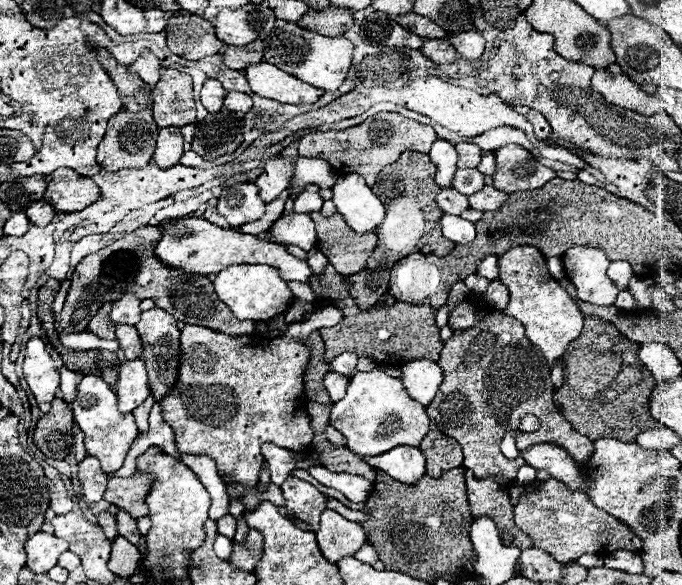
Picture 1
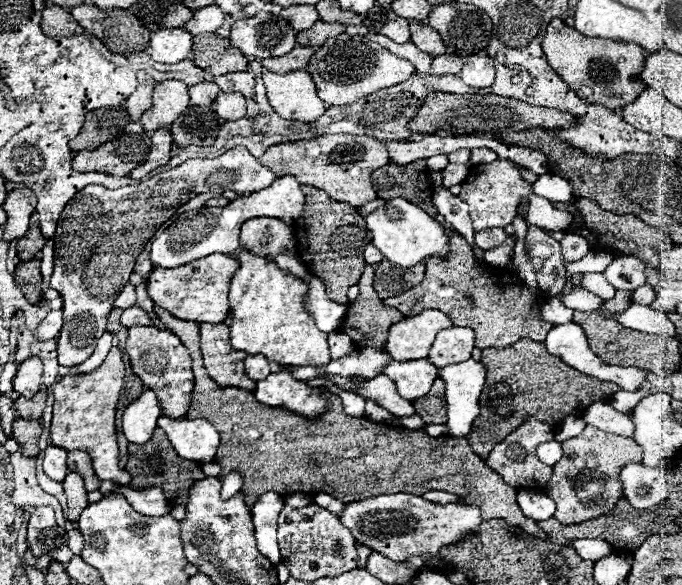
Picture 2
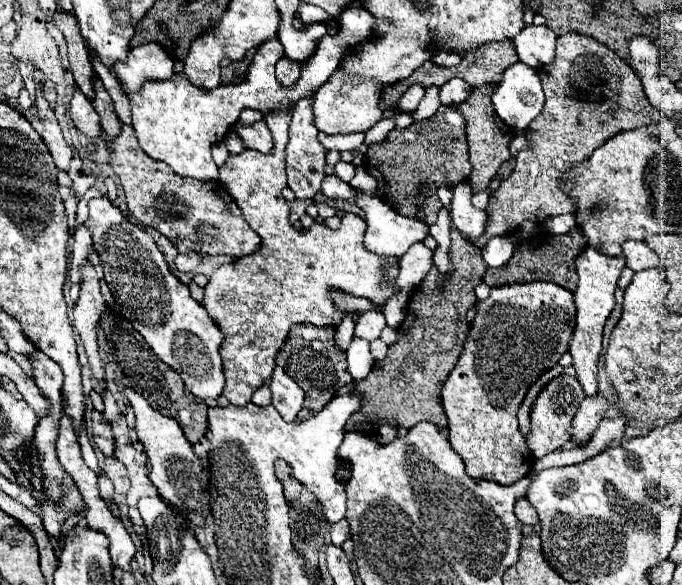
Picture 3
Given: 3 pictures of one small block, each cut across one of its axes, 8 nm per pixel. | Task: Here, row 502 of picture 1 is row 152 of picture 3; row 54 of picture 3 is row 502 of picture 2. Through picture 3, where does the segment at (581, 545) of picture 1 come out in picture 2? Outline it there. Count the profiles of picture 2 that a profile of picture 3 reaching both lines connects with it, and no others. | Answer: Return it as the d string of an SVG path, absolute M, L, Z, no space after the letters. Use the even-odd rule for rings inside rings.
M590 424L580 436L562 442L562 450L564 456L554 466L554 474L544 486L544 494L556 502L554 518L564 526L580 524L584 520L608 514L624 496L620 484L620 468L624 468L628 462L642 462L642 448L634 440L598 430Z

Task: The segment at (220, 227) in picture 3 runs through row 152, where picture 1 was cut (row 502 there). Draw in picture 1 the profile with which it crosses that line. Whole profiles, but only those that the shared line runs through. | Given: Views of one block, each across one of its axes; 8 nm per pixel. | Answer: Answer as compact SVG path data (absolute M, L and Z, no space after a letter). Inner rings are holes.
M136 472L128 478L112 478L104 492L104 500L116 504L120 510L126 510L132 518L148 516L146 496L152 488L152 476L144 472Z

